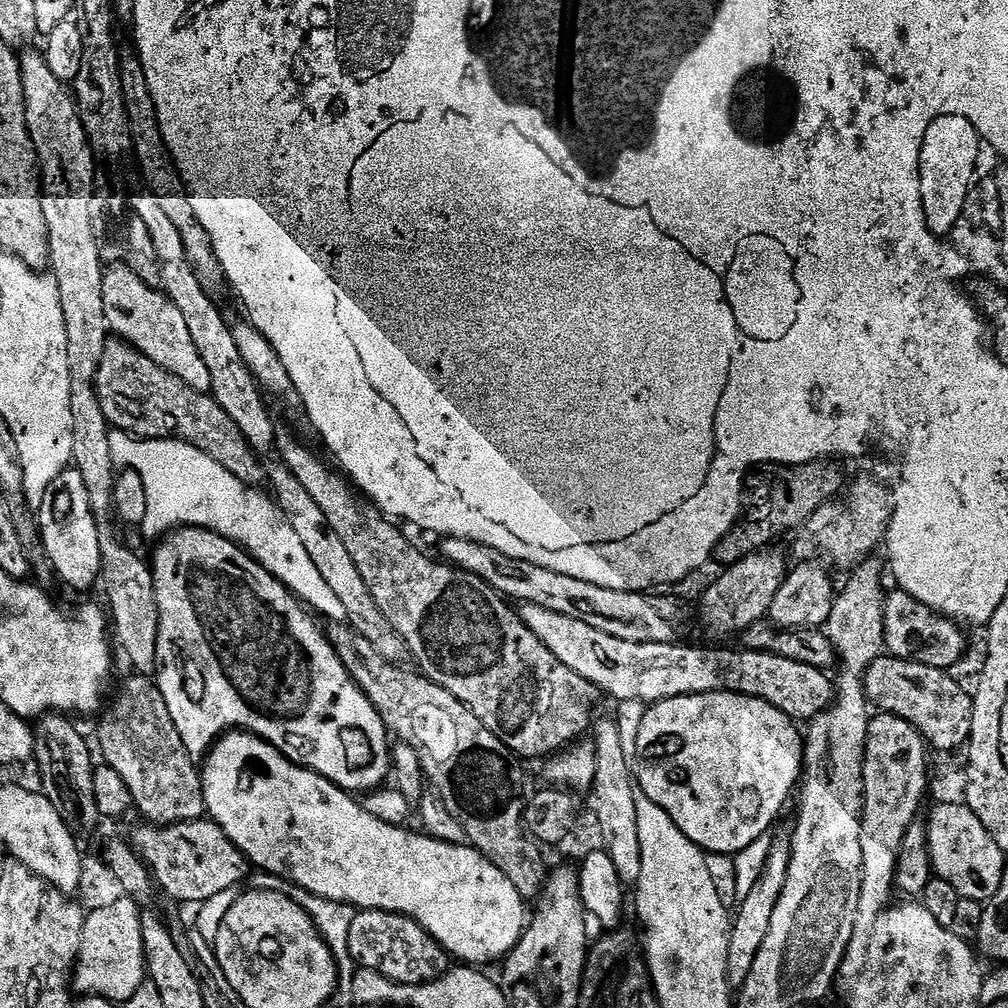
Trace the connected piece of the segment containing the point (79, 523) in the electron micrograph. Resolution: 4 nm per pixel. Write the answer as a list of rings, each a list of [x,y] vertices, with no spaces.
[[[74,466],[67,468],[56,479],[54,491],[50,498],[39,505],[40,534],[44,538],[44,550],[48,554],[57,577],[61,576],[66,583],[78,591],[84,592],[92,583],[102,576],[102,554],[98,542],[98,526],[90,506],[90,494],[86,492],[86,482]]]

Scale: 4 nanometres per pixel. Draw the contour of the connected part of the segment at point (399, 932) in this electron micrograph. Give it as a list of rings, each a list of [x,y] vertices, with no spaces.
[[[373,908],[357,911],[350,927],[349,954],[359,967],[374,970],[395,984],[425,984],[450,971],[448,951],[420,925],[419,920],[397,912]]]

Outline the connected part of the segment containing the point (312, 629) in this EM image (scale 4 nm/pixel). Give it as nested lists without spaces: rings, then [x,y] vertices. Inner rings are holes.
[[[182,528],[168,533],[155,545],[156,553],[150,556],[150,567],[154,578],[154,590],[160,615],[160,633],[158,634],[158,650],[156,651],[156,671],[154,679],[160,687],[162,698],[166,698],[166,708],[178,734],[182,738],[182,746],[186,746],[189,756],[193,758],[207,757],[212,745],[226,732],[243,730],[272,744],[285,758],[293,760],[298,766],[317,772],[322,778],[334,782],[349,794],[371,793],[379,789],[384,779],[389,779],[392,767],[390,751],[390,733],[382,722],[378,710],[370,702],[354,678],[342,666],[334,646],[328,641],[327,631],[316,625],[317,617],[284,585],[276,580],[252,556],[249,556],[239,544],[219,536],[205,528]]]

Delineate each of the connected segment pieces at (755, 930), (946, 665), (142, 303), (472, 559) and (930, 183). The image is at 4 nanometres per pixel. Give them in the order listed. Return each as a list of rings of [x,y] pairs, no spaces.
[[[791,835],[776,836],[773,839],[770,853],[767,855],[766,866],[762,870],[762,878],[739,901],[740,913],[735,913],[728,933],[728,982],[733,989],[743,988],[750,969],[754,967],[754,958],[758,958],[758,950],[762,950],[762,942],[770,931],[770,921],[774,916],[774,907],[781,897],[782,887],[786,884],[786,876],[789,874],[790,858],[792,857]]]
[[[903,590],[889,591],[884,598],[884,646],[887,655],[949,670],[966,656],[965,629],[949,616],[932,611]]]
[[[127,266],[119,267],[109,267],[104,273],[104,297],[109,329],[119,339],[146,354],[150,362],[182,378],[194,390],[211,393],[210,369],[202,360],[202,354],[198,354],[198,346],[194,346],[194,338],[190,336],[186,318],[182,318],[182,310],[178,310],[178,306],[174,306],[172,299],[161,289],[151,288],[146,282],[142,282],[142,278],[134,274],[134,270]]]
[[[447,537],[443,541],[447,563],[464,572],[482,578],[494,591],[512,602],[546,606],[554,614],[566,614],[566,618],[578,618],[602,634],[614,634],[626,642],[639,644],[675,644],[688,628],[692,612],[680,600],[664,594],[645,594],[610,590],[606,586],[594,586],[594,582],[582,582],[582,578],[570,578],[570,574],[558,574],[546,570],[546,566],[534,566],[534,562],[522,562],[522,558],[510,558],[490,546],[470,542],[466,538]]]
[[[939,116],[932,120],[922,138],[920,151],[920,189],[922,190],[922,210],[926,214],[926,222],[937,238],[947,237],[948,231],[957,223],[961,223],[963,207],[966,203],[967,192],[974,186],[977,179],[976,163],[980,160],[982,141],[976,133],[975,126],[965,116]]]

